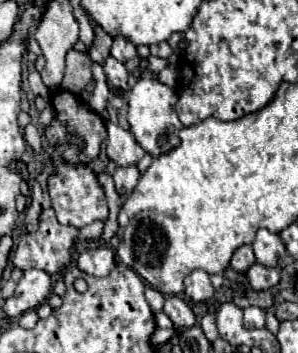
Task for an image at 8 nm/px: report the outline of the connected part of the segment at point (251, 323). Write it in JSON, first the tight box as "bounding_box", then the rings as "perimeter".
{"bounding_box":[244,306,266,328],"perimeter":[[[258,306],[244,308],[244,326],[248,328],[264,328],[266,326],[266,312]]]}

